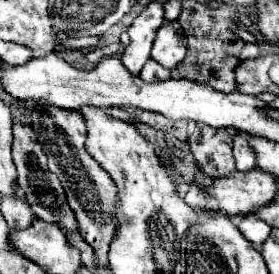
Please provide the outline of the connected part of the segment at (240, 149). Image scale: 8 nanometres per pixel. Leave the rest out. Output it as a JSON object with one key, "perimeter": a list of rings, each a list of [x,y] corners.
{"perimeter":[[[236,134],[234,136],[234,160],[236,160],[236,170],[252,170],[256,166],[256,156],[252,148],[248,146],[248,136],[246,134]]]}

